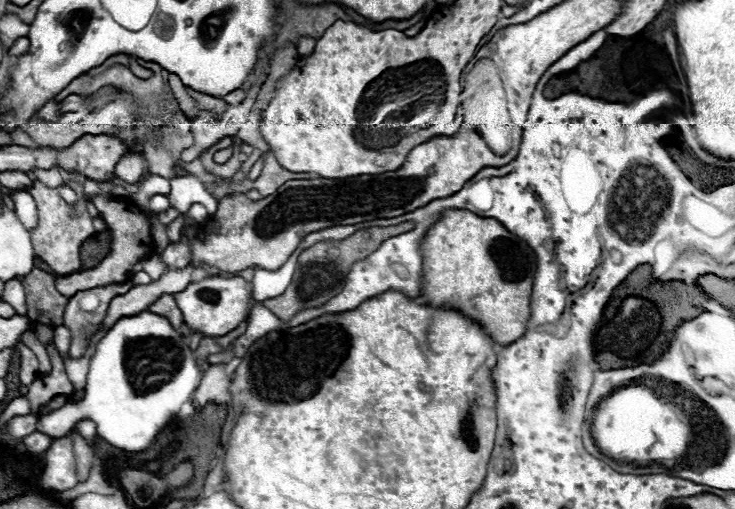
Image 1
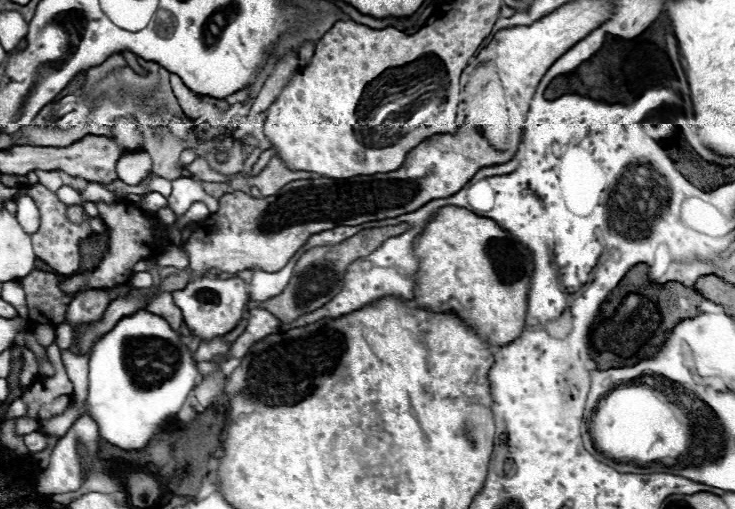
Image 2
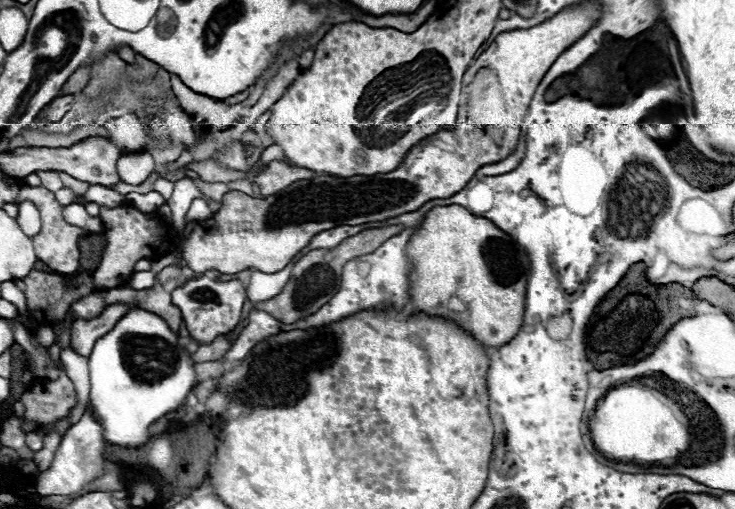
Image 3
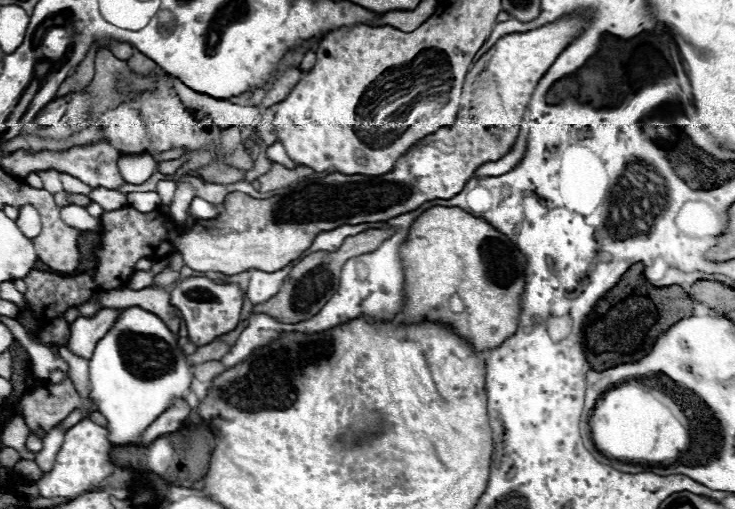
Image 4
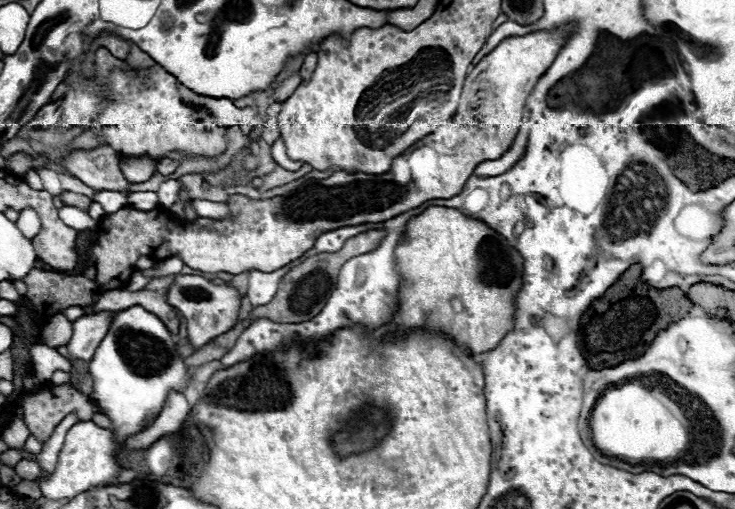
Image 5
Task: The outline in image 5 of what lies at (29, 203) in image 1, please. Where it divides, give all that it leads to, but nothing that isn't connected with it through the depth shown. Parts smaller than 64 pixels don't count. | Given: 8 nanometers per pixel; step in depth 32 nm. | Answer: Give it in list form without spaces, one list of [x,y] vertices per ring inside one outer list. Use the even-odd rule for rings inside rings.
[[[24,208],[20,212],[20,218],[16,220],[16,224],[26,238],[34,238],[40,232],[40,218],[32,208]]]

